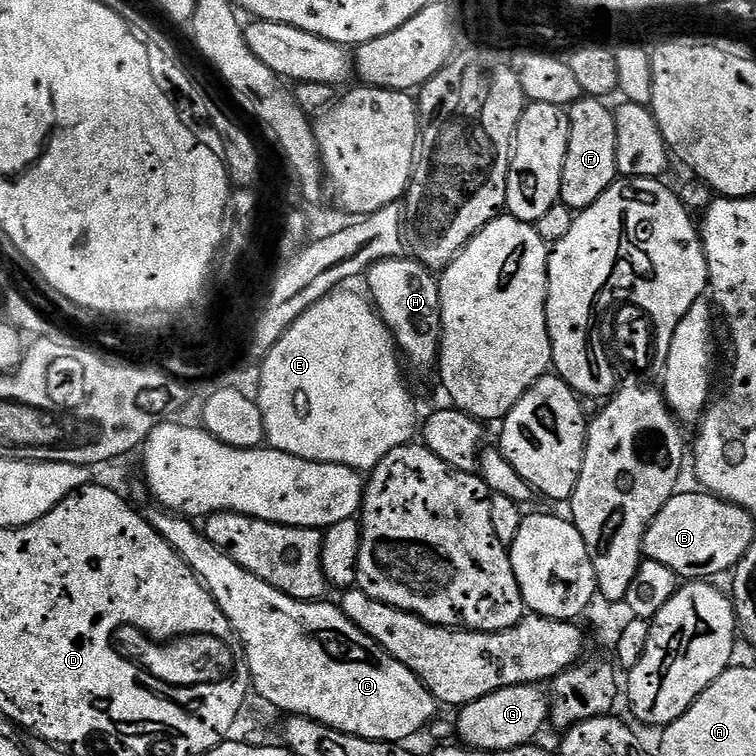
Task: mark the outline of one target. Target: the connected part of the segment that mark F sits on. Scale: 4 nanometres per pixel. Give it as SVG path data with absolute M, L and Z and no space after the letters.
M584 96L569 104L566 111L570 118L570 142L566 146L566 166L562 166L562 186L559 203L571 208L573 213L588 208L618 178L616 167L616 135L614 111L607 108L603 99Z

